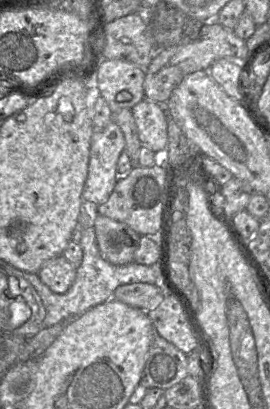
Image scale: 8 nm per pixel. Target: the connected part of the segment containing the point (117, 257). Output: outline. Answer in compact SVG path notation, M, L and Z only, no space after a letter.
M98 215L94 222L95 237L101 257L113 265L134 262L140 235L127 224Z

